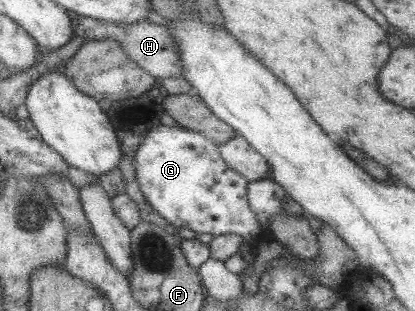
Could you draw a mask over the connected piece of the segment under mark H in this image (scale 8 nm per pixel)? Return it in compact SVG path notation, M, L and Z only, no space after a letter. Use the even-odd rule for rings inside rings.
M77 16L77 19L78 25L76 26L76 35L78 37L85 38L88 41L106 38L115 40L124 51L124 54L132 62L135 62L142 70L145 70L150 76L158 80L173 76L181 76L181 74L179 74L181 71L181 64L177 48L165 26L149 22L146 19L123 25L82 16Z

